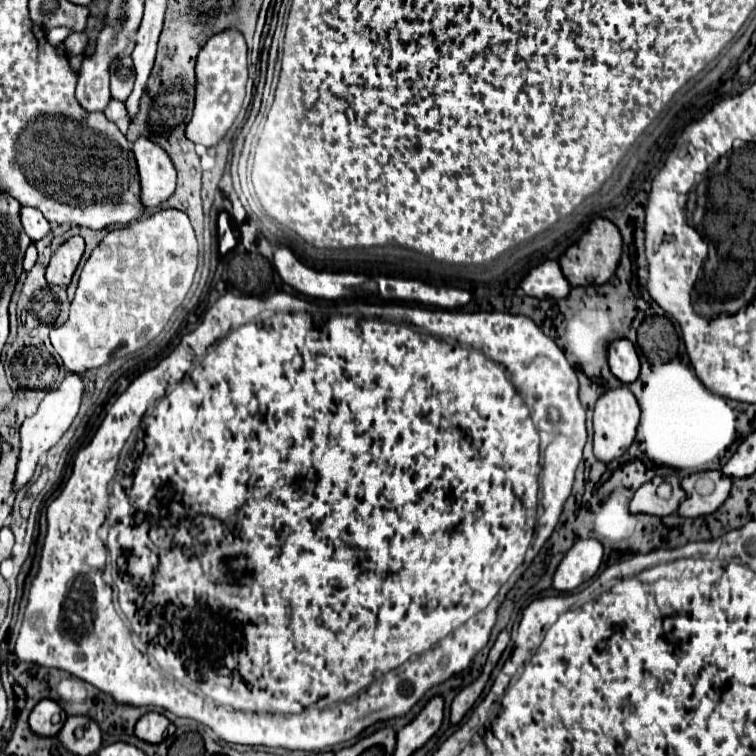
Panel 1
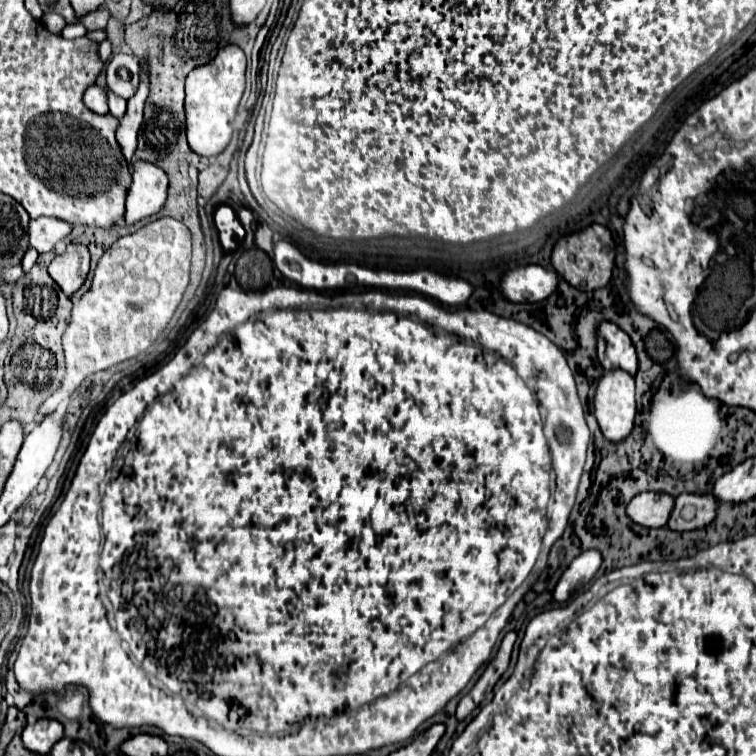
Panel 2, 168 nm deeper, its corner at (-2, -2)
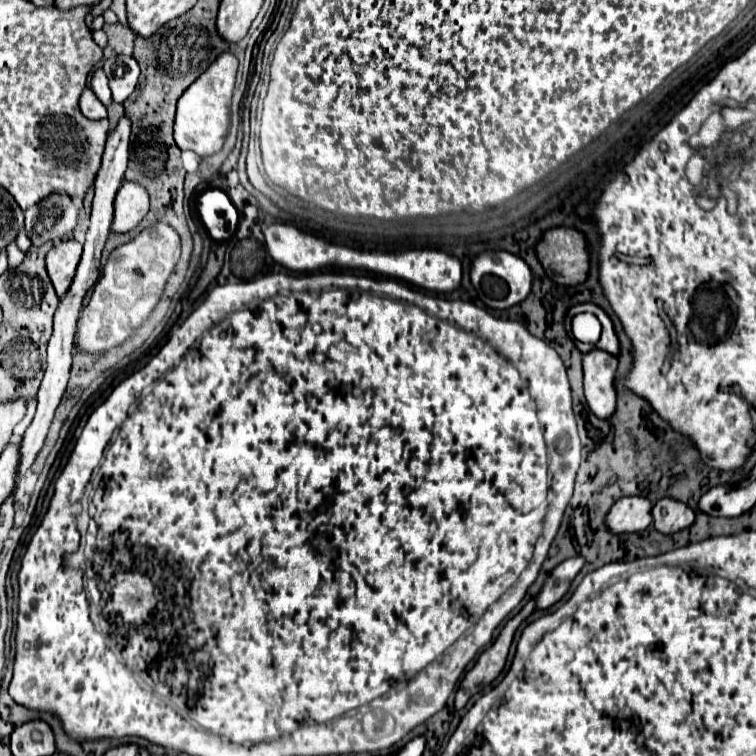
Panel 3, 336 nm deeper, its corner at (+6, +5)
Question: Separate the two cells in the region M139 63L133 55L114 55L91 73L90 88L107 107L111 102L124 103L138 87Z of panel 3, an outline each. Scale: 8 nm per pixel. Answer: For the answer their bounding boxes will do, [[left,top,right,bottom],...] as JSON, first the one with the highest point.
[[102,55,140,103],[90,67,113,107]]

